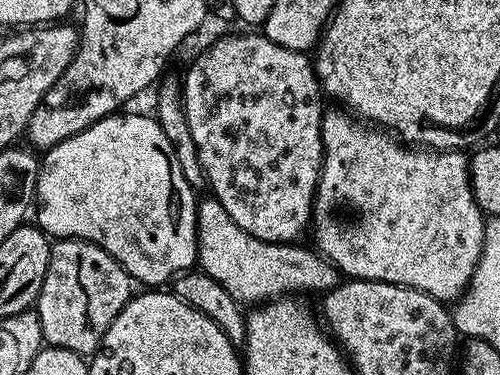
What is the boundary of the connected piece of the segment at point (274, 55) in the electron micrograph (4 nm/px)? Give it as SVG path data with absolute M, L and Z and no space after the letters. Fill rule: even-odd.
M244 32L248 34L228 34L217 42L212 42L192 62L192 67L184 74L182 81L182 97L184 99L184 111L186 112L186 124L190 128L190 136L196 145L198 160L204 169L204 175L208 177L208 186L215 198L220 201L222 208L230 212L230 220L238 224L250 236L267 242L295 243L300 233L309 229L312 221L312 202L316 199L316 186L320 183L320 165L324 163L324 145L320 135L320 98L322 91L320 81L316 79L316 67L313 59L307 53L290 48L282 48L274 44L262 32Z

